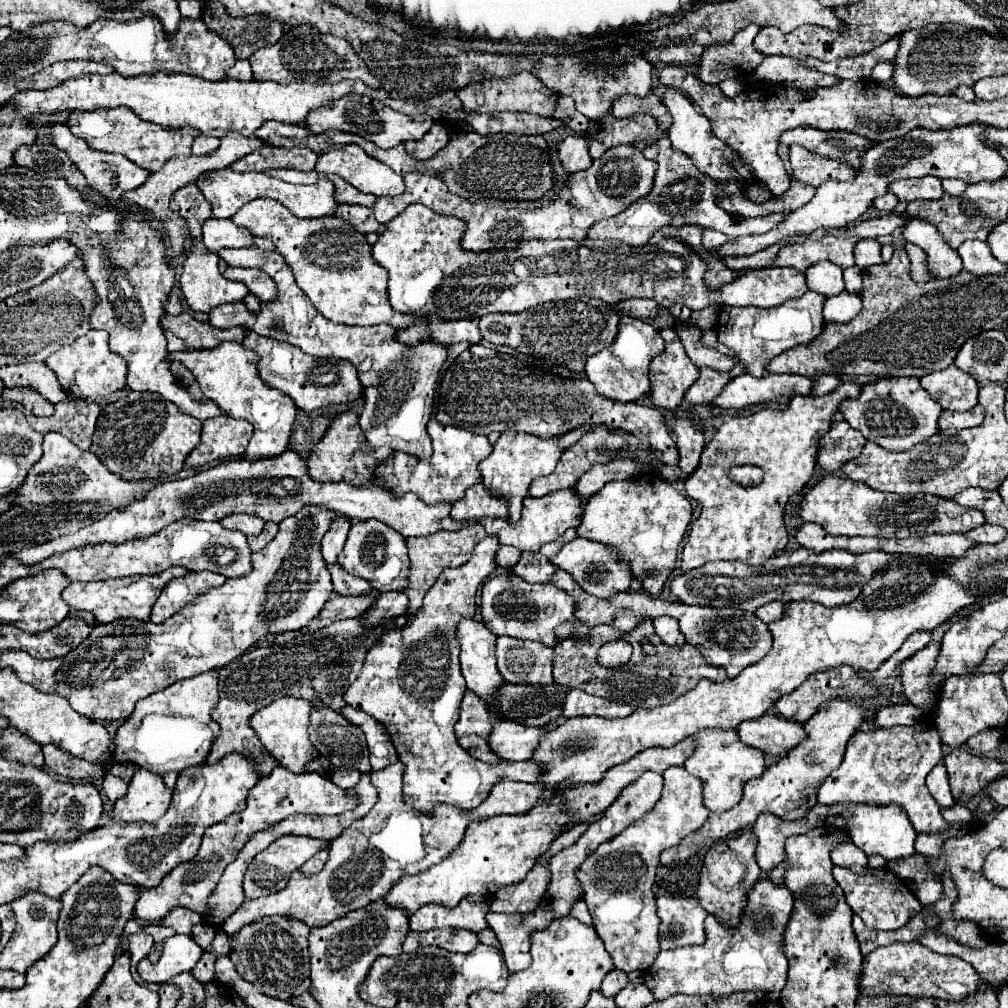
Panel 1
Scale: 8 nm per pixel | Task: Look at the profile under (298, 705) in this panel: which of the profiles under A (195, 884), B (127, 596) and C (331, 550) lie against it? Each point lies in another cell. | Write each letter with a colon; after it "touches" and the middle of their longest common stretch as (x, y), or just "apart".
A: touches (290, 769)
B: apart
C: apart

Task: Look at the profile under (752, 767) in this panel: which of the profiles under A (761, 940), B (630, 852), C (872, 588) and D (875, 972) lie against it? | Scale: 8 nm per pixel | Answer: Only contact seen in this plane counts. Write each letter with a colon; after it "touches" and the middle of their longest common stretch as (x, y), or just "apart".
A: apart
B: touches (701, 788)
C: touches (713, 727)
D: apart

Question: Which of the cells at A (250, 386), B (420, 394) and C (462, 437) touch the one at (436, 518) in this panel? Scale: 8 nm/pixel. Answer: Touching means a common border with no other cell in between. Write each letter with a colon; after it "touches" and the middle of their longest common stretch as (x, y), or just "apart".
A: touches (265, 457)
B: apart
C: touches (410, 492)

